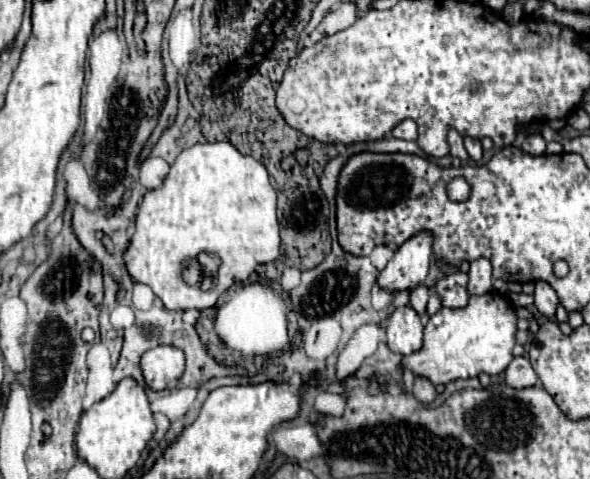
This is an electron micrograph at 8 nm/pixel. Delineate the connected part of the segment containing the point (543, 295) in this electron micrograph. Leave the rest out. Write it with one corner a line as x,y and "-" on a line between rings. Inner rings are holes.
535,282
535,306
537,310
547,316
547,318
553,318
555,316
555,310
559,306
559,298
557,298
557,292
547,284
547,282

